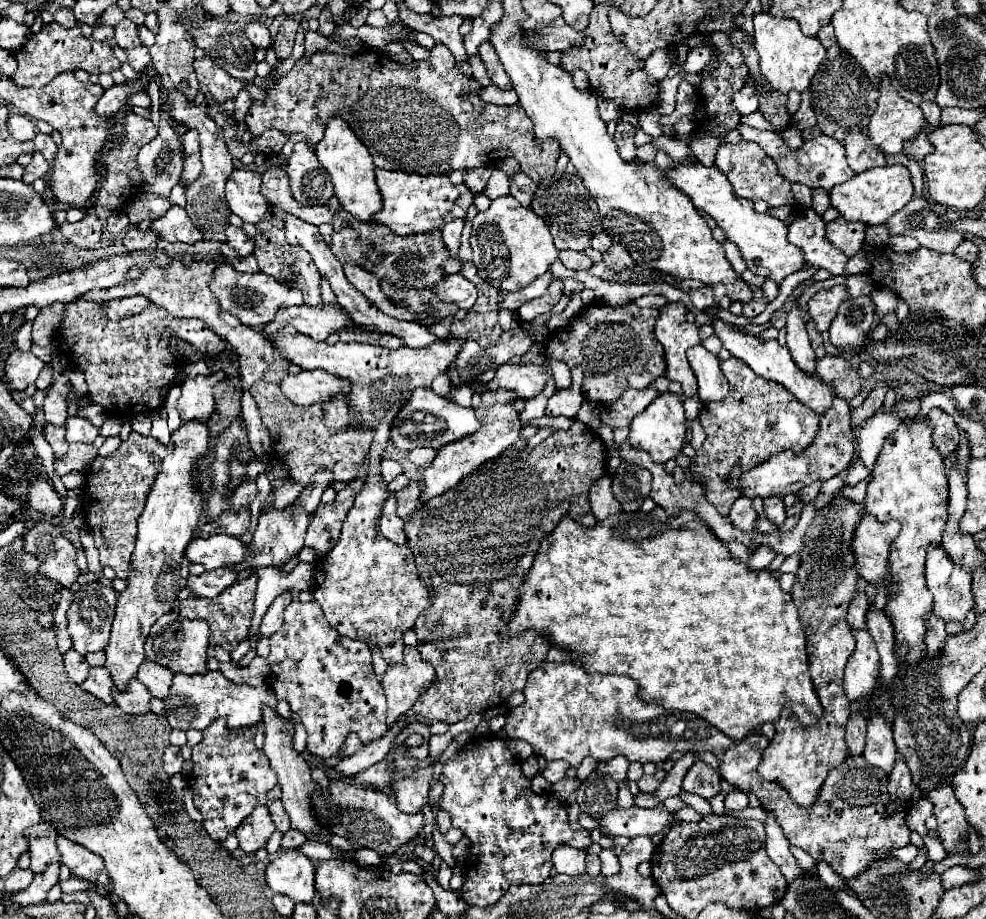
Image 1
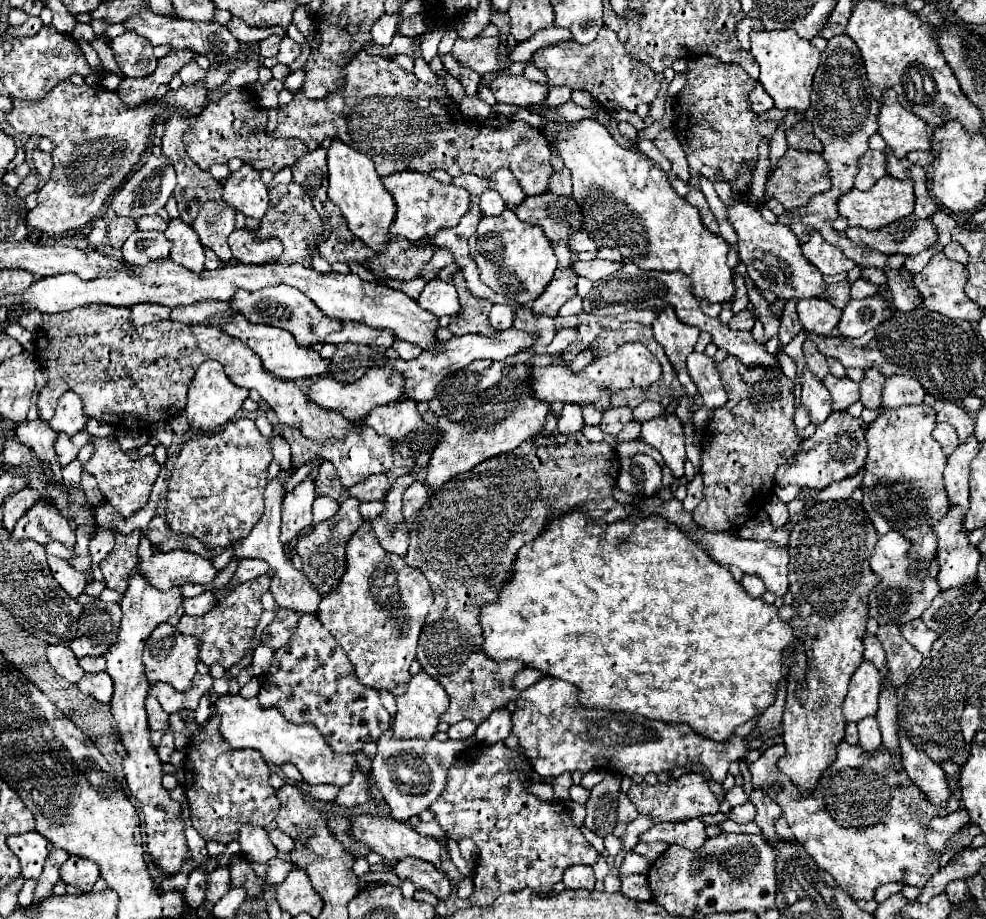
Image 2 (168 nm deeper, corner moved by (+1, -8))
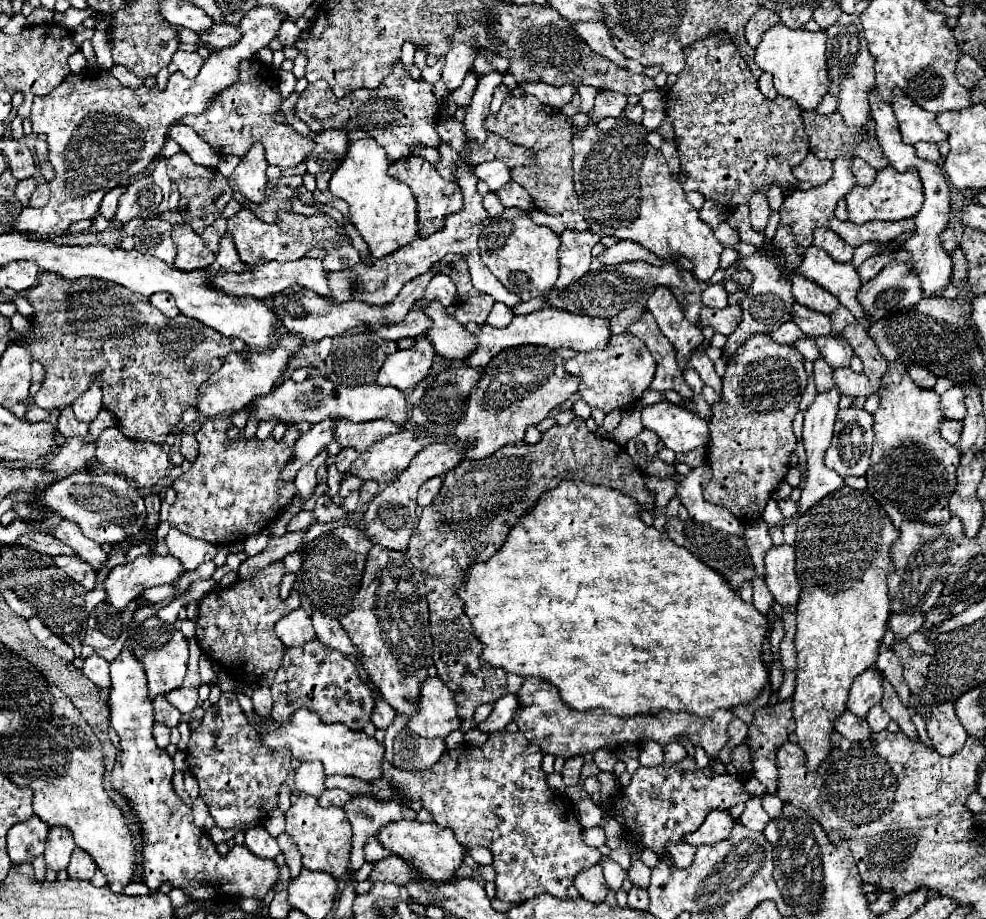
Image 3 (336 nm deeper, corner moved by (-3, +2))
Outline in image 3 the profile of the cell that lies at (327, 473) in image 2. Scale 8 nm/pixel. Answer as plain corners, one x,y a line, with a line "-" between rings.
340,449
336,455
334,455
334,465
340,473
346,473
352,465
352,461
358,457
358,451
354,449

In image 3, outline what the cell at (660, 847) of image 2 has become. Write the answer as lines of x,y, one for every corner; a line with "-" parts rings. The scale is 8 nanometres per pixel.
682,841
682,843
668,843
666,849
678,867
688,867
688,863
692,863
692,855
696,847

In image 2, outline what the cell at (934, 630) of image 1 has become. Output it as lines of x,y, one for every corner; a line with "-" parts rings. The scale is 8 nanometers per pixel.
914,619
914,621
906,623
906,625
902,625
902,627
900,627
900,633
902,633
902,637
904,637
908,643
912,643
924,657
930,653
932,643
938,639
938,635
936,635
934,631
930,631
930,629
922,623
922,619

